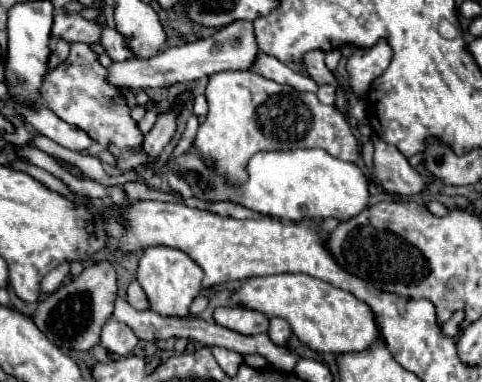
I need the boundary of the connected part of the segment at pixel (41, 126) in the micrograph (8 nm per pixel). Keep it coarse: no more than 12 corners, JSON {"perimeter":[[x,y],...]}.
{"perimeter":[[48,107],[20,115],[44,137],[72,151],[94,143],[86,131],[58,119]]}

